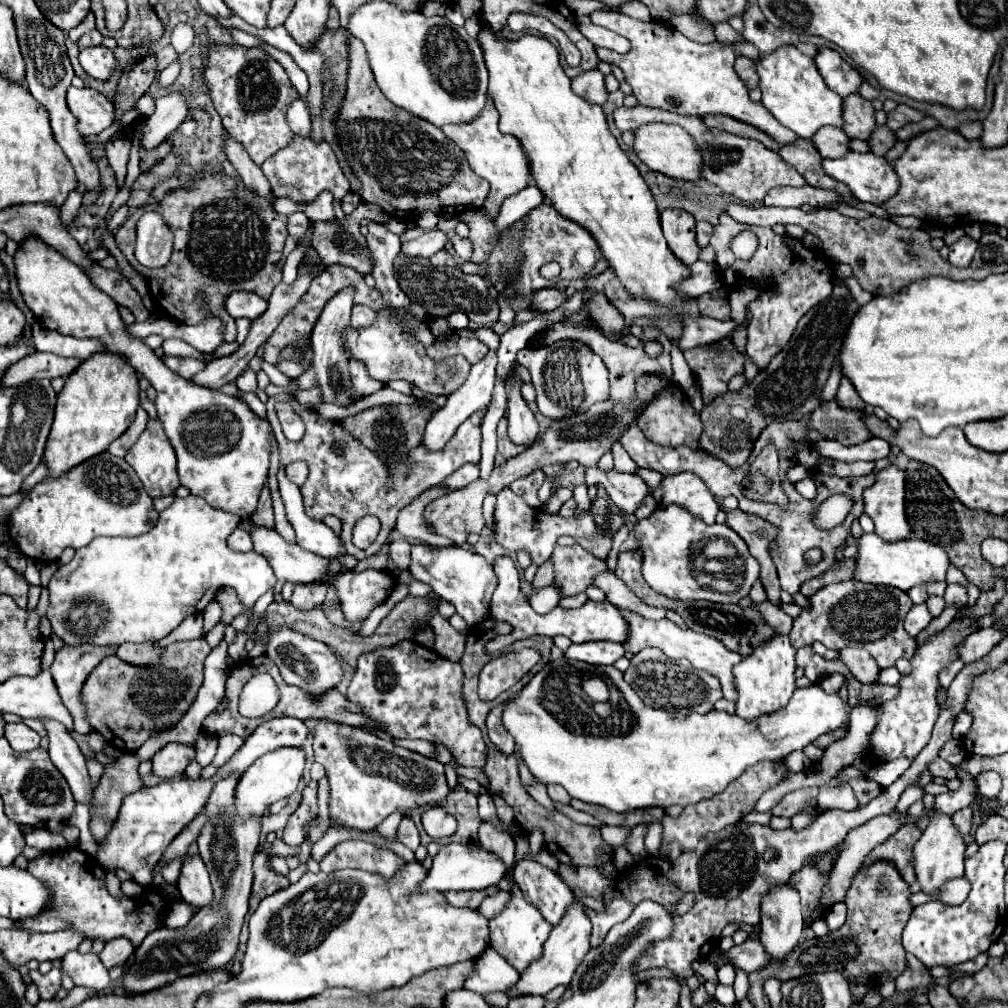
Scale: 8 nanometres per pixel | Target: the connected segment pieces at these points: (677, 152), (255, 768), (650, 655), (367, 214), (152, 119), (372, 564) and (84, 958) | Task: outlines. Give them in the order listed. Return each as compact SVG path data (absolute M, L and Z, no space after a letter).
M651 122L651 124L643 124L635 130L635 146L633 146L635 154L641 158L641 162L645 162L651 170L661 172L669 178L675 180L689 180L695 182L701 178L701 164L703 158L699 154L699 148L695 144L695 140L679 126L675 124L663 124L663 122Z
M277 748L273 752L263 754L261 758L257 758L241 776L237 790L235 790L235 800L237 800L237 812L241 818L249 818L249 816L265 816L269 806L273 804L273 800L281 800L291 796L297 790L299 778L303 774L305 768L305 750L303 748Z
M645 648L631 658L631 666L625 672L625 682L637 692L637 696L651 708L677 710L677 712L699 712L707 714L713 704L723 698L721 684L715 676L705 670L697 670L687 660L669 660L657 648Z
M361 202L357 206L357 210L353 214L349 214L349 218L343 218L343 220L333 220L333 222L315 222L315 228L313 228L313 248L317 250L321 262L325 266L331 266L331 264L341 264L341 266L351 266L355 268L359 274L371 274L373 270L373 260L371 260L371 254L369 254L369 248L367 244L363 244L363 236L359 232L359 222L363 218L373 220L375 222L382 222L388 216L384 213L379 206L375 204L367 204L367 202Z
M171 92L165 98L159 98L155 112L145 122L141 146L145 150L157 148L185 118L187 118L187 106L183 94Z
M383 548L377 554L361 560L355 570L365 570L365 568L387 568L387 550Z
M77 950L63 956L63 972L73 980L75 986L103 992L109 986L109 972L101 964L97 954L81 954Z

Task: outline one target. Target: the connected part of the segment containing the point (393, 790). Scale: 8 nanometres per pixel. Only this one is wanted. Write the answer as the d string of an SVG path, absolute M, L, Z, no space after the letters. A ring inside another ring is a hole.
M317 722L313 728L315 762L325 766L331 784L329 818L345 828L373 830L393 810L413 810L441 804L449 794L445 766L433 758L395 746L389 738L337 722Z

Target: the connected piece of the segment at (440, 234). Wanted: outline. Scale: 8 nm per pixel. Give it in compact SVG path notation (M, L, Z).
M431 230L431 232L419 236L417 240L411 240L407 244L403 244L403 252L411 254L411 256L429 258L431 254L443 250L447 242L449 242L449 236L443 230Z

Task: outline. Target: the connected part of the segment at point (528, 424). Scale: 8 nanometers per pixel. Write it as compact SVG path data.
M511 372L509 380L515 380L515 382L513 382L513 388L509 394L509 408L507 408L509 428L507 428L507 432L509 432L509 438L513 444L529 448L537 440L539 426L537 426L533 412L521 398L521 380L517 378L515 372Z

